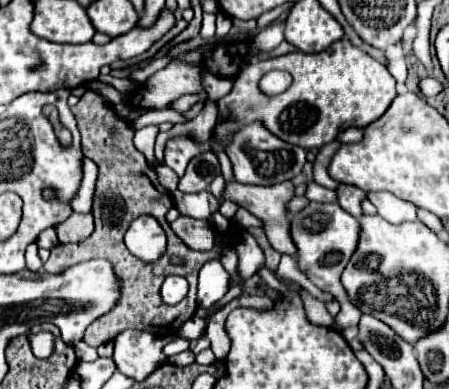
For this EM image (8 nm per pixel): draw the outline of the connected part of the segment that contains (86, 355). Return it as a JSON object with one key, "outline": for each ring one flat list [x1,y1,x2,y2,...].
{"outline":[[82,340,82,342,78,342,78,344,74,344,74,350,76,350,76,356,78,356,78,360,92,362,92,360,96,360,96,358,98,358,98,354,96,354,96,348,88,346,84,340]]}

